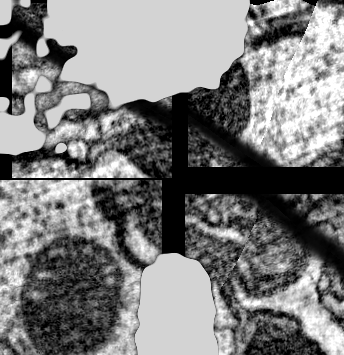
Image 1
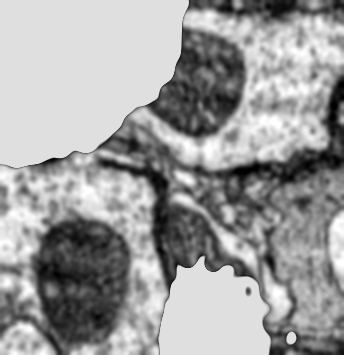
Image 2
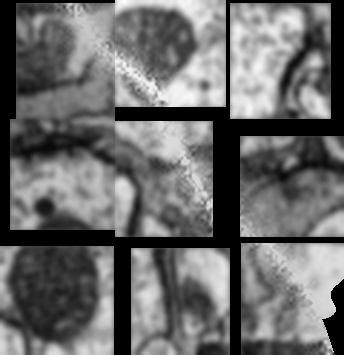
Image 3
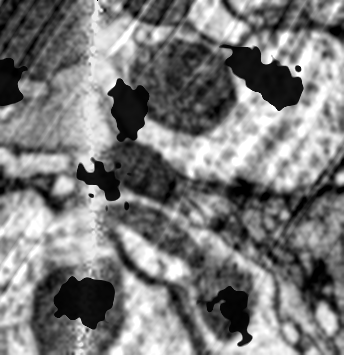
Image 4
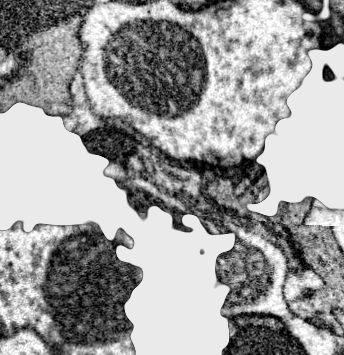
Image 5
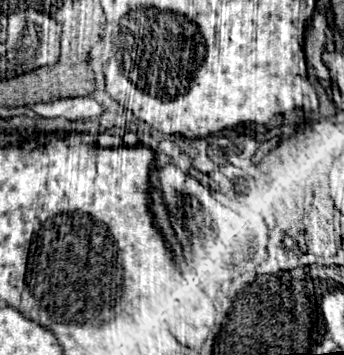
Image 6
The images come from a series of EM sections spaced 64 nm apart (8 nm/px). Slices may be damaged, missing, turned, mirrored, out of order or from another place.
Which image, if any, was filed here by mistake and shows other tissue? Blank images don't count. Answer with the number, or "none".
none

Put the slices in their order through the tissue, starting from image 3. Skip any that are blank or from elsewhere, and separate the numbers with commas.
3, 6, 2, 5, 1, 4

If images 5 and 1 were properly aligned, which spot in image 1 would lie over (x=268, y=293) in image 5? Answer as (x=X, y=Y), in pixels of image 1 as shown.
(x=300, y=284)

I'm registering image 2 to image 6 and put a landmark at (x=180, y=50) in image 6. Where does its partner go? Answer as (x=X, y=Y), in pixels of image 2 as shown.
(x=209, y=81)

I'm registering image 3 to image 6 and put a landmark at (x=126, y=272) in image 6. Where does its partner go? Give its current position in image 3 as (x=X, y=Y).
(x=97, y=299)

